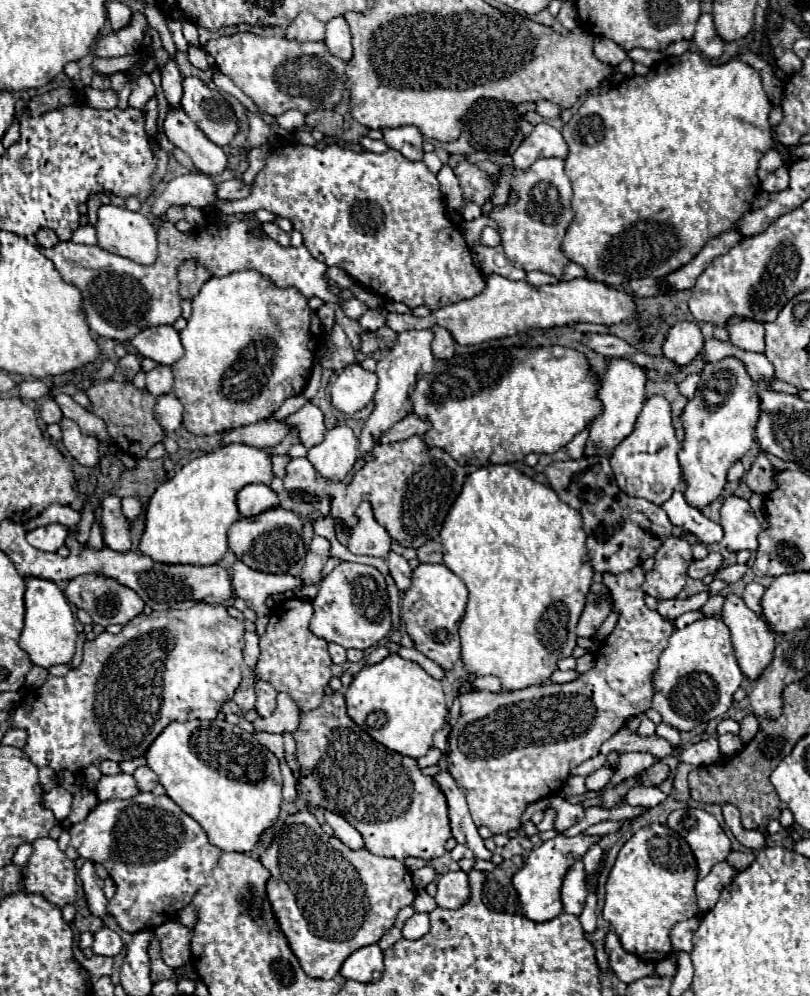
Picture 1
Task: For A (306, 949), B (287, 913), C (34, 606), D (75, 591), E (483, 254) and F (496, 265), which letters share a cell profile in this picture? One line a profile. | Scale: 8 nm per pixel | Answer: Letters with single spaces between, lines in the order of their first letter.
A B
C
D
E F

